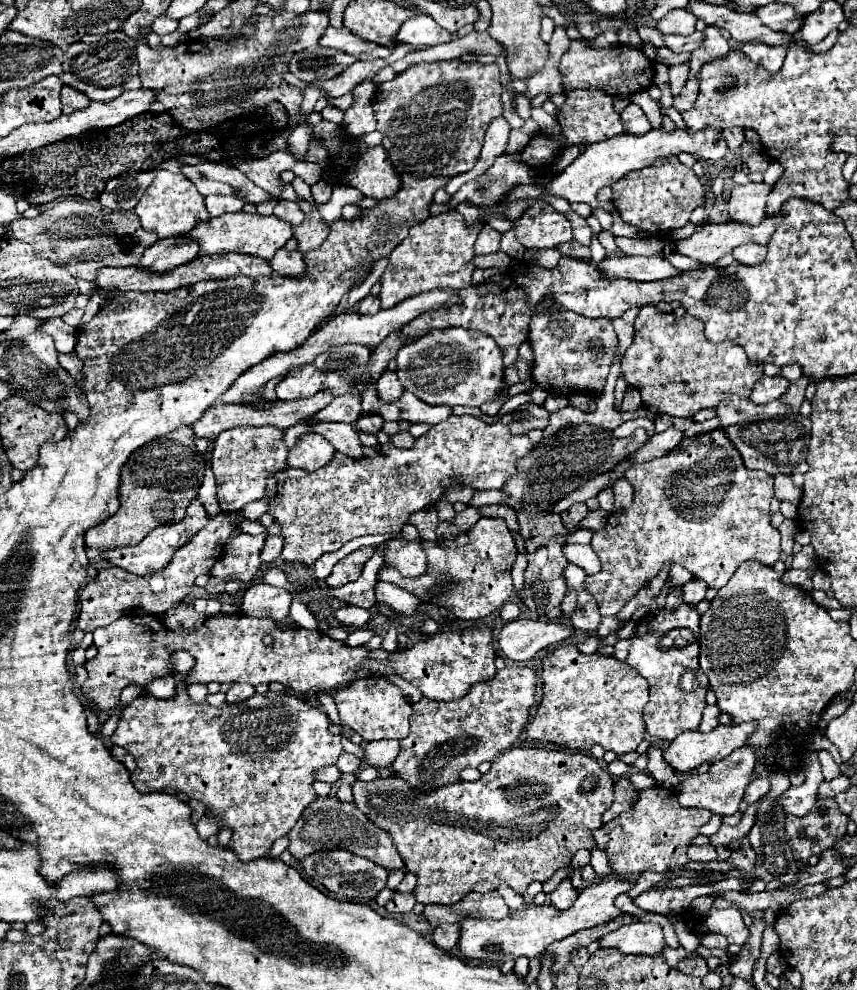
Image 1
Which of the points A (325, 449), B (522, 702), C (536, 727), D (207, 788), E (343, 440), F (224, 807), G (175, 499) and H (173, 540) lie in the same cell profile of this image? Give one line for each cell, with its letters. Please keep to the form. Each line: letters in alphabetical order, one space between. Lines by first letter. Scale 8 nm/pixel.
A
B
C
D F
E
G
H

